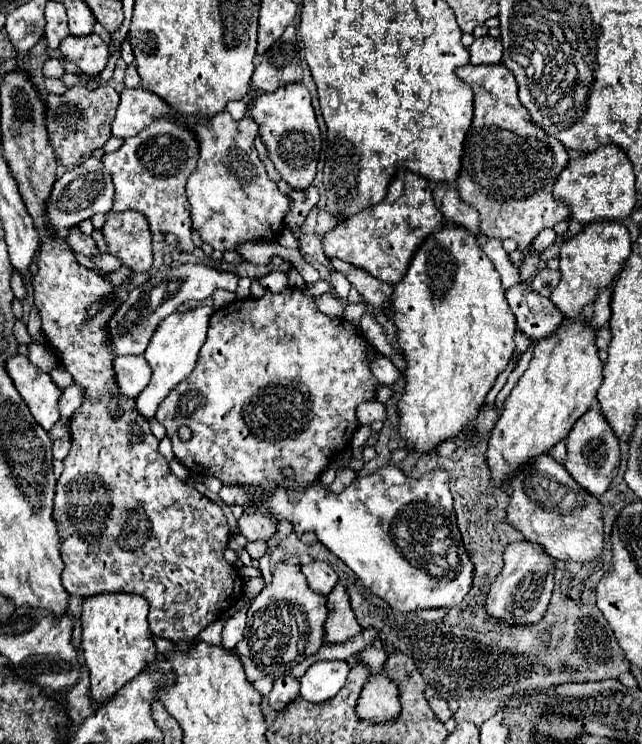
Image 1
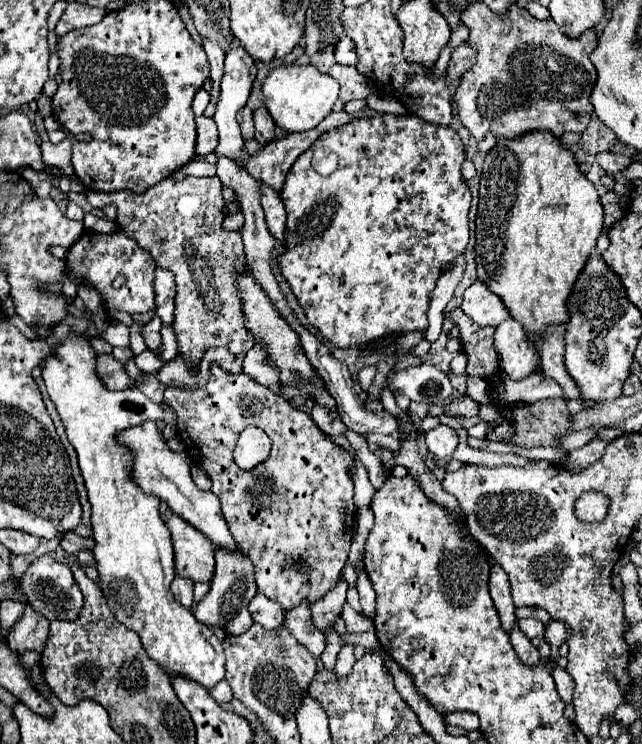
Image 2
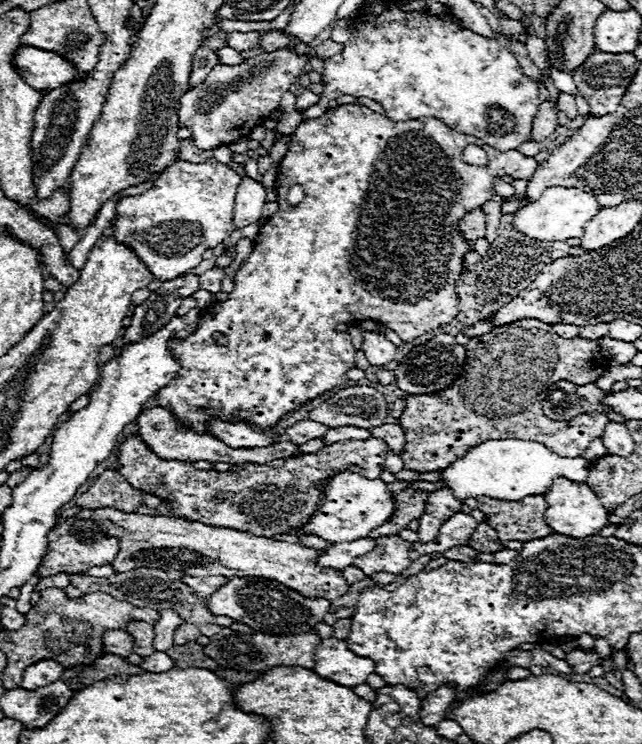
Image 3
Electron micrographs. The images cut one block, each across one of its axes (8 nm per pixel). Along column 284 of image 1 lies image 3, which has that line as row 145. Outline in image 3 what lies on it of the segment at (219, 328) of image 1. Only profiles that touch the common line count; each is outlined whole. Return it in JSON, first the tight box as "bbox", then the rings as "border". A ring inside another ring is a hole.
{"bbox":[156,104,536,434],"border":[[[344,104],[338,106],[334,110],[328,110],[326,114],[322,114],[320,118],[312,118],[312,120],[304,120],[296,132],[292,134],[292,144],[288,146],[288,152],[284,154],[282,162],[278,164],[278,178],[276,178],[276,192],[278,192],[278,204],[280,210],[266,220],[266,224],[260,228],[256,240],[254,240],[254,248],[250,252],[250,256],[246,258],[246,262],[238,268],[236,276],[234,276],[234,290],[228,294],[228,300],[224,302],[214,302],[206,308],[202,308],[200,312],[200,322],[196,326],[196,330],[186,336],[184,340],[170,340],[170,352],[174,356],[174,360],[178,360],[182,364],[180,372],[174,376],[174,380],[170,380],[170,384],[166,384],[166,388],[162,388],[160,392],[156,392],[156,400],[162,408],[168,408],[176,420],[180,420],[182,424],[186,424],[190,430],[194,430],[196,434],[208,434],[208,428],[204,426],[204,422],[208,418],[218,418],[218,420],[230,420],[230,422],[252,422],[264,430],[274,428],[286,414],[294,412],[296,408],[304,406],[308,400],[314,400],[316,396],[342,386],[344,382],[348,382],[346,372],[350,368],[356,368],[356,348],[350,340],[348,332],[334,332],[336,324],[360,324],[366,320],[374,320],[378,324],[384,324],[386,328],[394,330],[404,342],[412,342],[418,336],[426,334],[428,330],[440,328],[444,324],[450,324],[456,316],[458,316],[458,304],[460,298],[456,294],[456,280],[462,274],[464,268],[464,258],[466,254],[472,250],[472,242],[462,238],[460,230],[458,230],[458,222],[472,212],[474,208],[482,206],[484,202],[492,200],[492,196],[496,194],[492,188],[492,180],[496,176],[512,176],[514,180],[528,180],[532,176],[532,172],[536,170],[536,160],[522,156],[518,150],[508,150],[508,152],[498,152],[494,148],[490,148],[488,144],[484,144],[480,138],[474,136],[466,136],[460,132],[454,132],[452,128],[448,128],[442,120],[438,118],[418,118],[418,120],[406,120],[406,122],[394,122],[384,114],[372,112],[370,108],[362,106],[362,104]],[[468,144],[476,144],[480,148],[486,150],[488,154],[488,166],[470,166],[462,160],[462,150]],[[300,184],[304,190],[304,200],[290,208],[286,202],[286,194],[288,190]],[[220,332],[226,336],[226,344],[220,346],[214,340],[214,334]]]}

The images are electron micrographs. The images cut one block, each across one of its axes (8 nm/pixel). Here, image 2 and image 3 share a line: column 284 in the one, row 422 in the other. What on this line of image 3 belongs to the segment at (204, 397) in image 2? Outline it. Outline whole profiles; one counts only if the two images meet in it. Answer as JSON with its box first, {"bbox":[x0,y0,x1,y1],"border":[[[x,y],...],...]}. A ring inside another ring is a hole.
{"bbox":[398,318,608,472],"border":[[[522,318],[504,326],[496,326],[488,334],[470,338],[470,342],[466,344],[466,364],[462,376],[450,388],[446,388],[446,392],[438,392],[434,396],[410,396],[406,400],[406,408],[398,420],[400,428],[406,434],[406,450],[402,452],[404,468],[418,472],[442,470],[450,466],[454,460],[462,458],[464,452],[468,452],[472,446],[478,446],[486,440],[506,440],[510,436],[518,440],[538,440],[564,458],[582,456],[584,450],[590,446],[590,442],[602,436],[604,426],[608,424],[607,415],[591,412],[580,414],[568,422],[546,420],[546,416],[542,414],[542,406],[538,406],[538,398],[542,386],[546,384],[558,380],[570,380],[578,386],[592,384],[604,374],[606,368],[608,360],[602,354],[600,338],[598,340],[586,340],[580,336],[562,338],[554,332],[552,324],[544,324],[532,318]]]}

